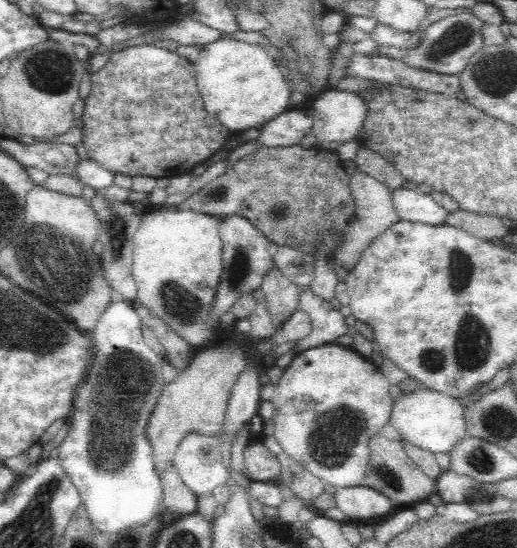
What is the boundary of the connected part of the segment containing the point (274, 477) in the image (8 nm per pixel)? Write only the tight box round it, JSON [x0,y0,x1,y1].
[243,441,284,482]

